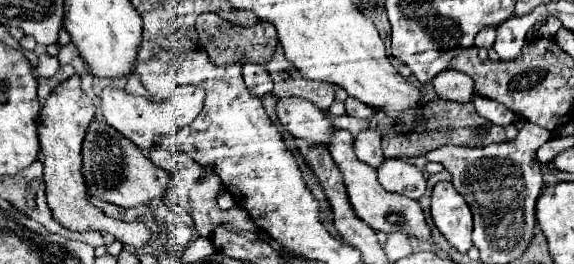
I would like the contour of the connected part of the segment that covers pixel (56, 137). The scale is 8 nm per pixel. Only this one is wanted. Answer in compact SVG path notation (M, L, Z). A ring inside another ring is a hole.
M72 76L70 80L60 84L50 94L46 104L42 106L40 116L38 116L38 136L40 136L40 148L42 148L48 204L52 208L54 218L70 230L78 230L78 232L98 230L102 234L104 232L112 234L116 240L120 240L124 244L142 246L150 240L150 230L144 224L140 224L140 222L130 224L130 222L108 218L88 202L86 184L82 178L80 148L82 148L84 132L86 132L92 118L94 118L94 104L82 92L82 78L80 76Z

